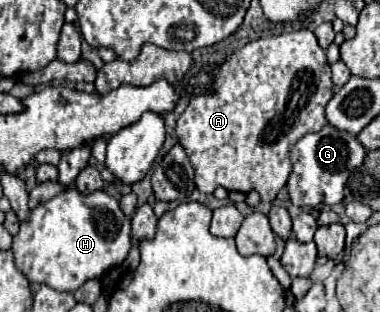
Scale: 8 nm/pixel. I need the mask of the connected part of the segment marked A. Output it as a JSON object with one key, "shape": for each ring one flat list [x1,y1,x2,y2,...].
{"shape":[[310,29,250,41,230,55,216,75,214,93,194,95,176,125,178,141,188,151,190,163,196,169,198,191,212,193,216,187,224,187,228,191,248,193,256,189,262,201,274,201,276,193,286,185,292,171,288,151,302,135,320,131,324,125,328,125,324,111,326,103,332,99,332,87,334,83,330,79,326,53]]}

